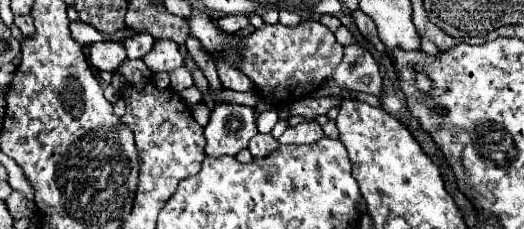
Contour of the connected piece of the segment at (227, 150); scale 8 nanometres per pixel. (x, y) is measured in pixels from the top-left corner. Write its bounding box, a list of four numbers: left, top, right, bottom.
[205,103,257,157]

